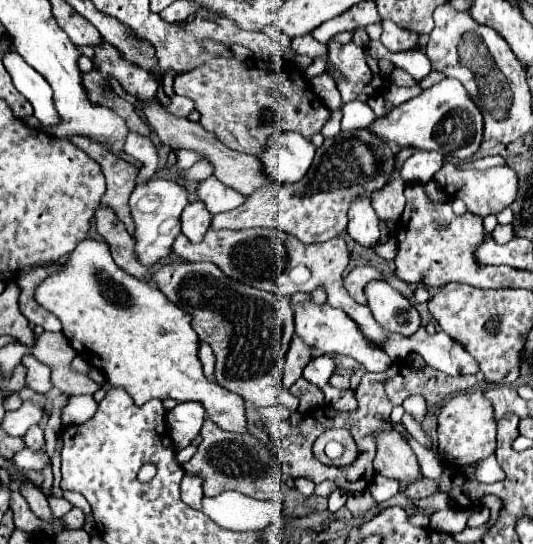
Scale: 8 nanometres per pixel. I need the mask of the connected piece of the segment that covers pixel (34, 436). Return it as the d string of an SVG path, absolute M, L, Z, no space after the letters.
M32 425L28 433L24 435L24 443L32 451L42 451L44 449L44 431L38 425Z

